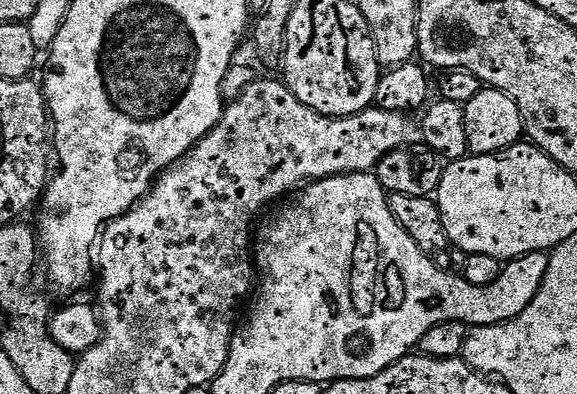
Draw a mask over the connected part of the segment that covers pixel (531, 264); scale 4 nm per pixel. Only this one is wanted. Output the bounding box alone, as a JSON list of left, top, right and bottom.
[452,251,550,325]

